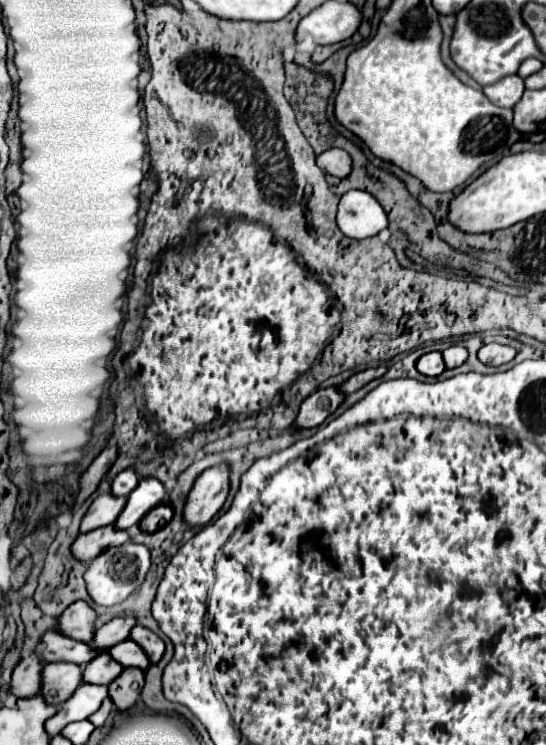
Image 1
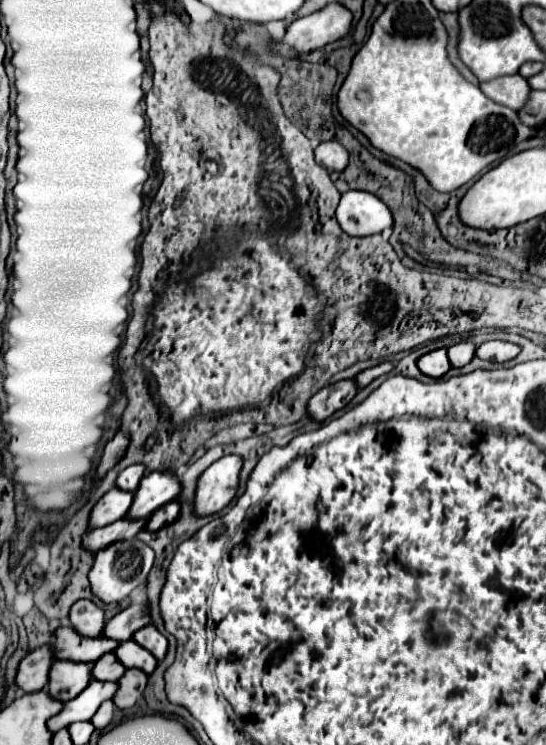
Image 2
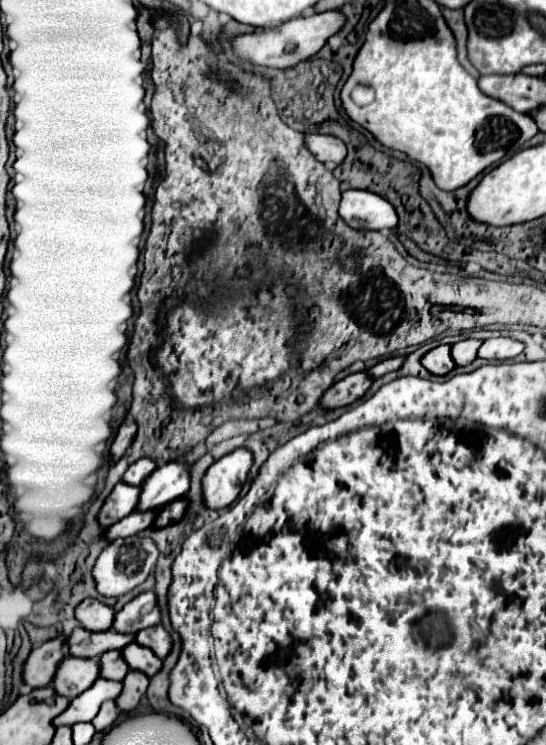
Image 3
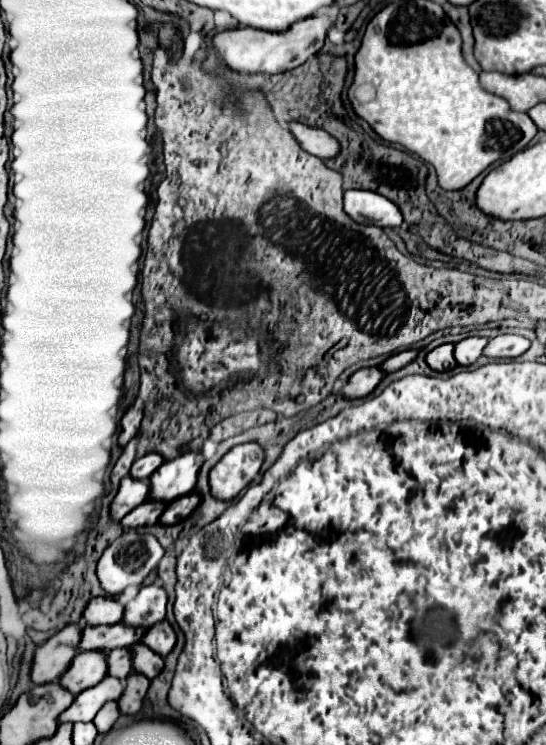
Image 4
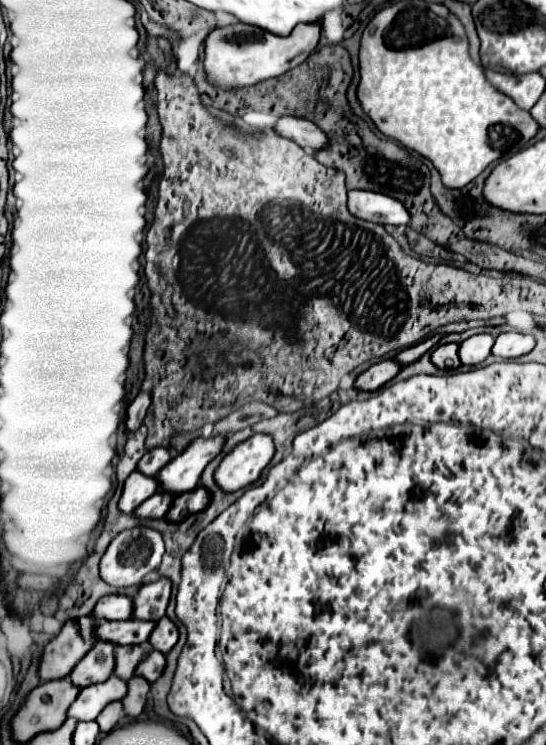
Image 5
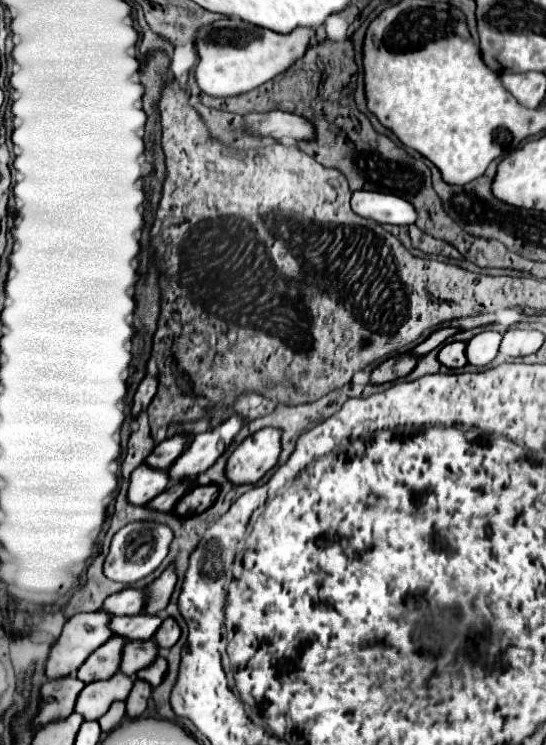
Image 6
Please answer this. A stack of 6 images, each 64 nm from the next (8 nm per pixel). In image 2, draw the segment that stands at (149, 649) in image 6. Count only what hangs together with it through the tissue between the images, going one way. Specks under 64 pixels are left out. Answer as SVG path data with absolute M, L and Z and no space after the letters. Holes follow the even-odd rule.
M108 652L108 654L104 654L100 660L96 660L94 662L94 668L92 668L92 676L96 678L96 680L112 680L112 682L118 682L120 680L120 676L124 676L124 672L126 672L126 668L124 668L124 664L116 658L116 654L112 654L112 652Z

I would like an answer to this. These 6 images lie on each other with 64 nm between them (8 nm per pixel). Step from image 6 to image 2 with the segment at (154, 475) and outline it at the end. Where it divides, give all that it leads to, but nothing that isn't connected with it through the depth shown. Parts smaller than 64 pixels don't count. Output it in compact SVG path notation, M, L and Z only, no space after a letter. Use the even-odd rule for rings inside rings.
M114 486L94 506L94 510L90 514L90 526L102 528L102 526L108 526L108 524L124 518L128 514L132 502L134 502L134 492Z

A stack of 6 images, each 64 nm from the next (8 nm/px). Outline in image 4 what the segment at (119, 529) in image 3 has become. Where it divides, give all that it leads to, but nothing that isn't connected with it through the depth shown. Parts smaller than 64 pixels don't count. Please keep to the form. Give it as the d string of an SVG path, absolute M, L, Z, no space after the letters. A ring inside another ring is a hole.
M148 498L144 504L134 508L128 516L124 516L122 524L126 528L138 528L138 526L144 526L144 524L156 524L160 520L164 508L166 508L166 502Z

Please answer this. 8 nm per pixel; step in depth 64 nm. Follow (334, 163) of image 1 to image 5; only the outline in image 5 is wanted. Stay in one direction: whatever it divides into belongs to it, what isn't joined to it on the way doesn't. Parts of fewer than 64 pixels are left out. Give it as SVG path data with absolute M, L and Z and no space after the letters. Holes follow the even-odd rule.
M278 116L274 122L274 132L288 140L294 140L304 150L324 148L328 142L324 132L314 122L298 116Z

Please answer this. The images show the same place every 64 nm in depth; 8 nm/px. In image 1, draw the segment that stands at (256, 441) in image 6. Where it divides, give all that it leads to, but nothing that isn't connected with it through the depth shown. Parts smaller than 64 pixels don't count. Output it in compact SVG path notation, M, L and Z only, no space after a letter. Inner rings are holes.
M218 464L204 470L194 482L184 508L184 520L190 526L208 524L224 506L230 492L230 464Z

